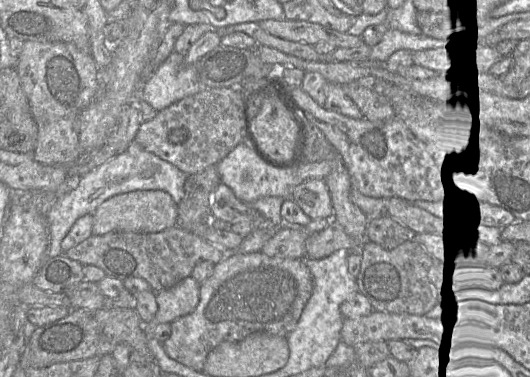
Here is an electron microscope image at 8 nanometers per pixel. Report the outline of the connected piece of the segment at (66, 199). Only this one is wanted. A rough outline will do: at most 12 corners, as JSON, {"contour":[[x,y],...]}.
{"contour":[[133,141],[47,210],[47,260],[76,220],[107,199],[163,190],[179,204],[187,174]]}

